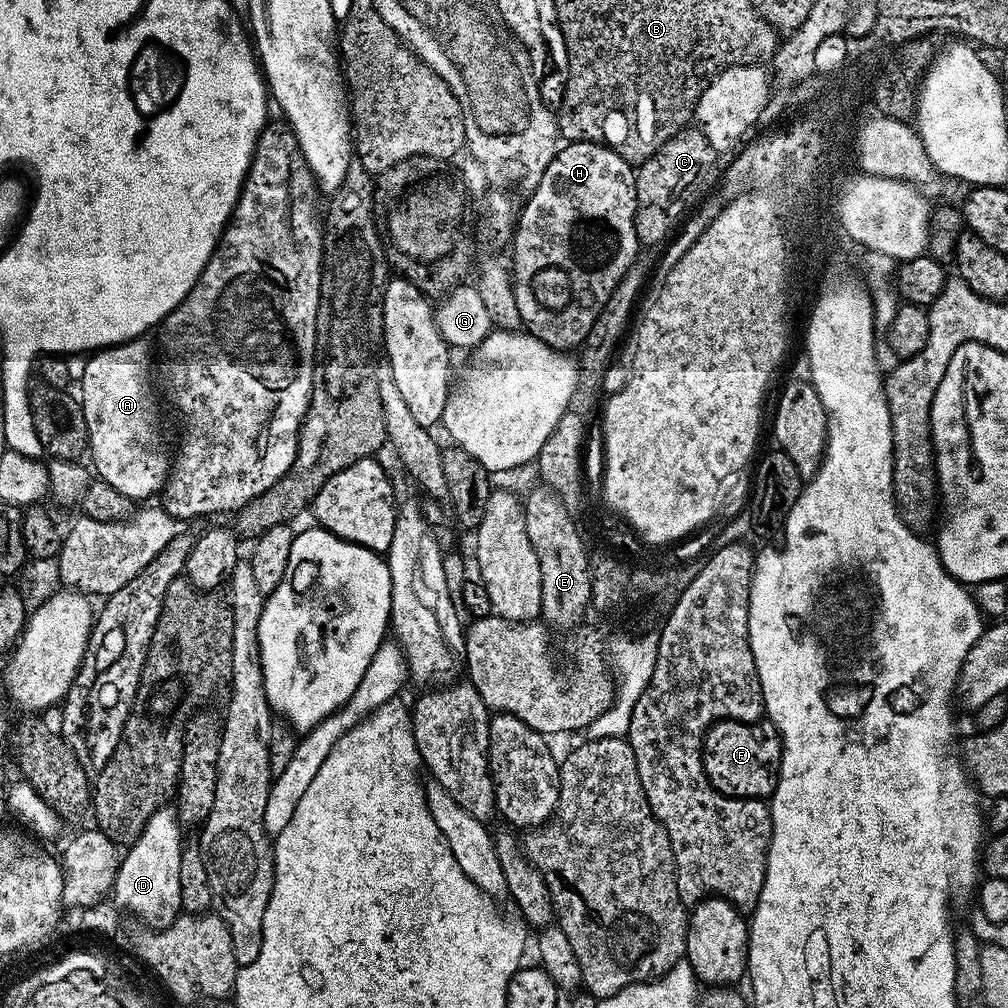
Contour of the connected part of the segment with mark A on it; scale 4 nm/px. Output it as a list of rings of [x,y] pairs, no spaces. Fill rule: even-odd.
[[[137,338],[135,340],[126,340],[122,344],[114,344],[110,348],[101,348],[89,355],[86,362],[85,374],[78,381],[78,399],[80,401],[80,408],[84,412],[86,418],[86,430],[88,431],[88,452],[92,456],[91,467],[94,469],[95,475],[99,479],[109,483],[114,489],[120,491],[122,494],[128,496],[132,502],[137,500],[144,500],[147,496],[152,496],[161,491],[164,483],[168,480],[170,471],[170,448],[164,445],[164,436],[160,433],[160,420],[156,417],[156,400],[152,397],[152,368],[154,372],[154,360],[152,364],[152,352],[148,349],[147,339]]]

